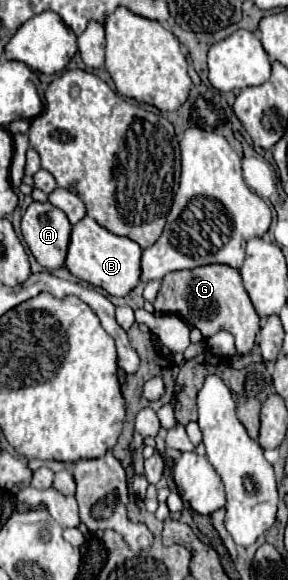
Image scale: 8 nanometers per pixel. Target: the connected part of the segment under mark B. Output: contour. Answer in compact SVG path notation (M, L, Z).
M85 216L81 222L73 226L65 266L79 280L103 288L111 296L127 296L141 282L141 252L143 250L137 242L111 234L109 230L99 226L93 218Z

